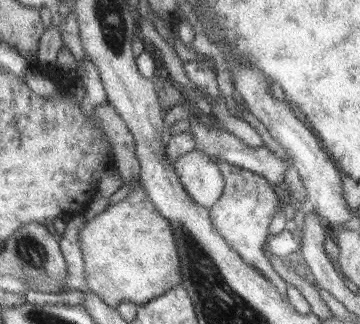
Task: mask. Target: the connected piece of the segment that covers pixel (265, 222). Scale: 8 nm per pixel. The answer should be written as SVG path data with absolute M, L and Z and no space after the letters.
M220 158L215 161L225 181L220 199L210 208L210 220L215 231L231 246L231 249L247 264L260 271L261 275L278 287L286 297L288 283L273 269L264 254L265 241L269 237L271 218L278 210L278 197L274 186L260 175L240 169Z

